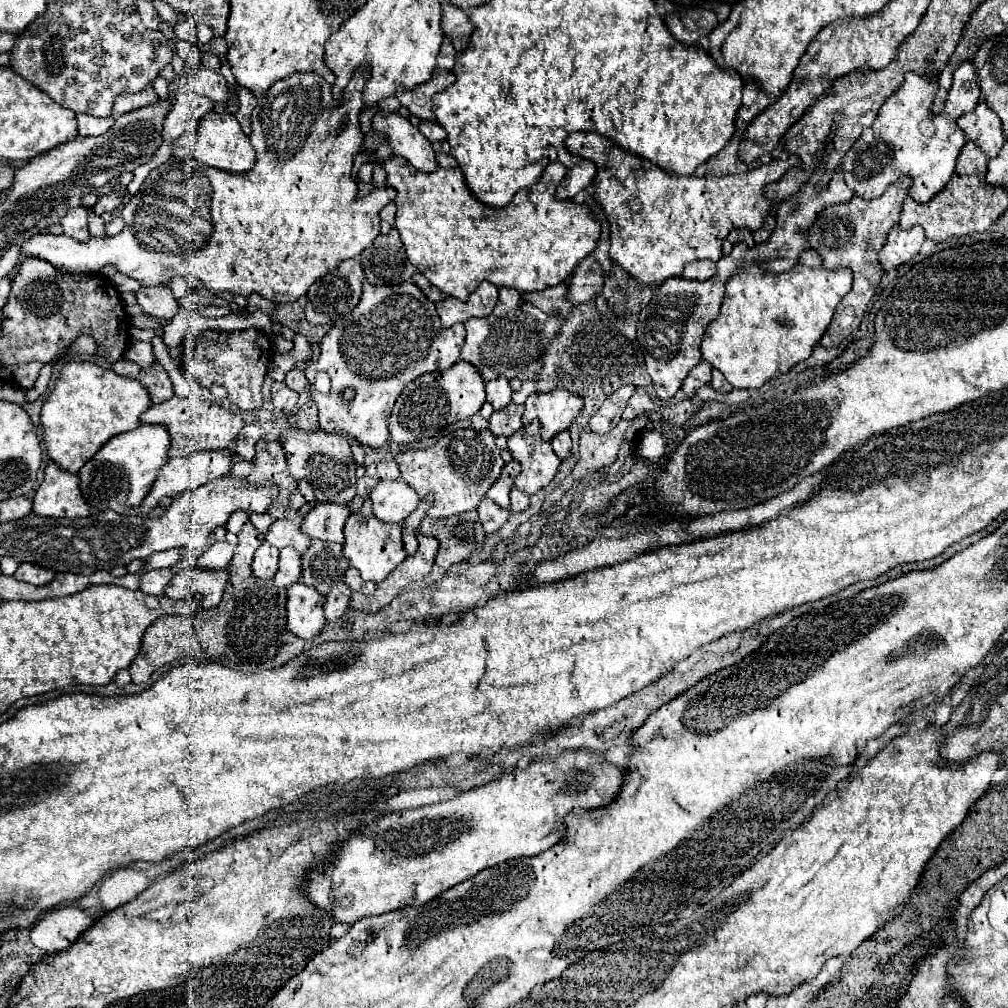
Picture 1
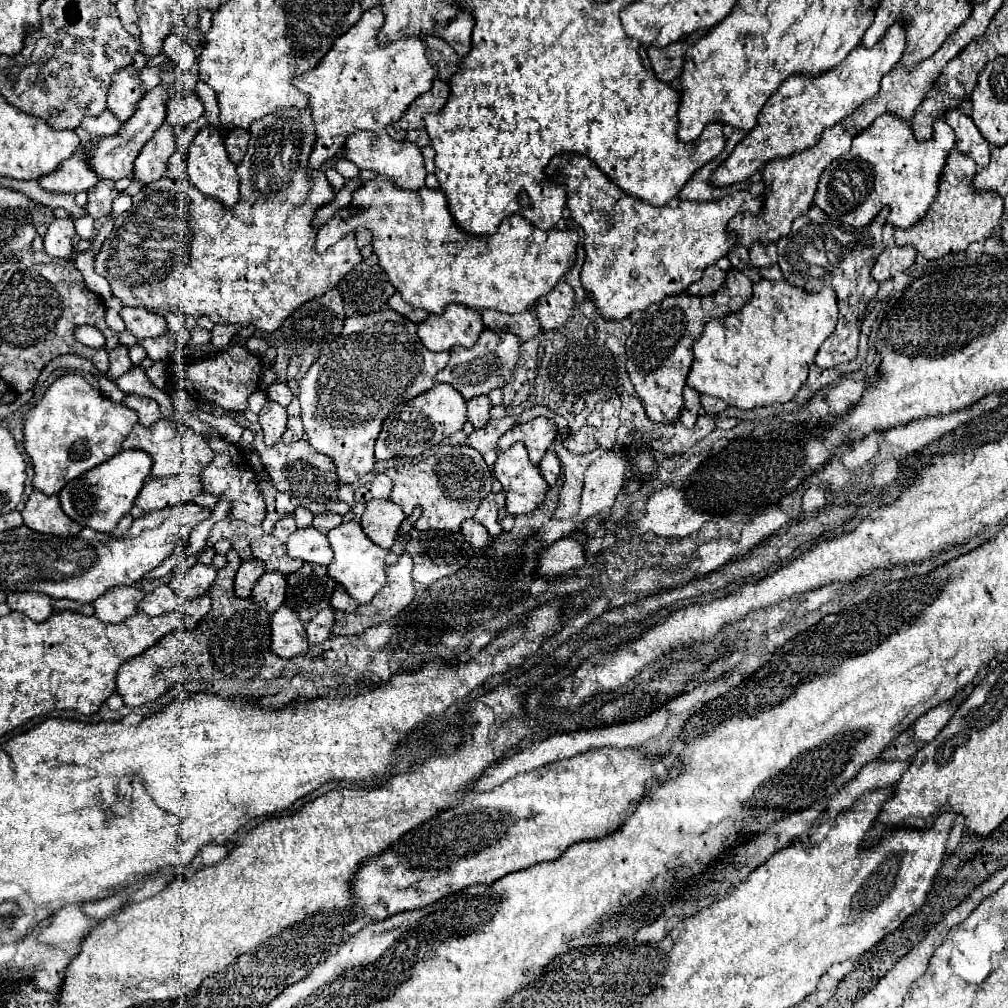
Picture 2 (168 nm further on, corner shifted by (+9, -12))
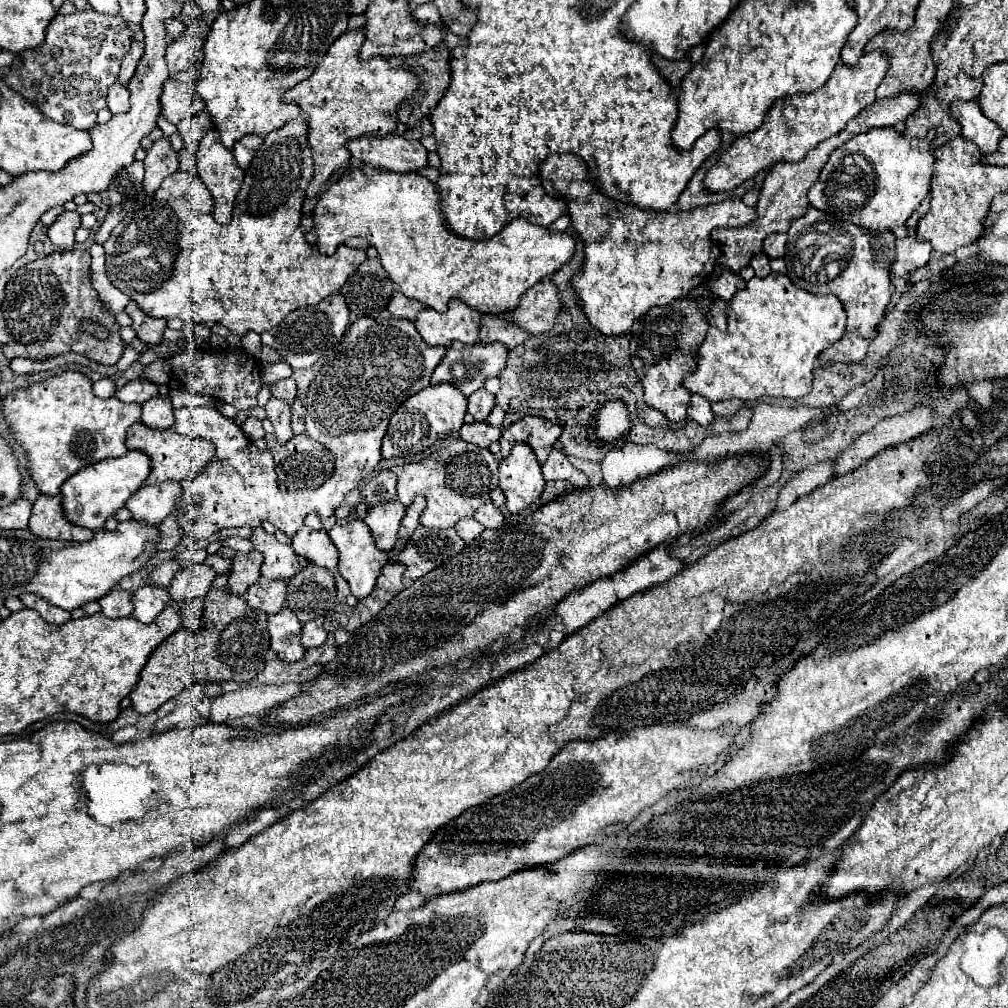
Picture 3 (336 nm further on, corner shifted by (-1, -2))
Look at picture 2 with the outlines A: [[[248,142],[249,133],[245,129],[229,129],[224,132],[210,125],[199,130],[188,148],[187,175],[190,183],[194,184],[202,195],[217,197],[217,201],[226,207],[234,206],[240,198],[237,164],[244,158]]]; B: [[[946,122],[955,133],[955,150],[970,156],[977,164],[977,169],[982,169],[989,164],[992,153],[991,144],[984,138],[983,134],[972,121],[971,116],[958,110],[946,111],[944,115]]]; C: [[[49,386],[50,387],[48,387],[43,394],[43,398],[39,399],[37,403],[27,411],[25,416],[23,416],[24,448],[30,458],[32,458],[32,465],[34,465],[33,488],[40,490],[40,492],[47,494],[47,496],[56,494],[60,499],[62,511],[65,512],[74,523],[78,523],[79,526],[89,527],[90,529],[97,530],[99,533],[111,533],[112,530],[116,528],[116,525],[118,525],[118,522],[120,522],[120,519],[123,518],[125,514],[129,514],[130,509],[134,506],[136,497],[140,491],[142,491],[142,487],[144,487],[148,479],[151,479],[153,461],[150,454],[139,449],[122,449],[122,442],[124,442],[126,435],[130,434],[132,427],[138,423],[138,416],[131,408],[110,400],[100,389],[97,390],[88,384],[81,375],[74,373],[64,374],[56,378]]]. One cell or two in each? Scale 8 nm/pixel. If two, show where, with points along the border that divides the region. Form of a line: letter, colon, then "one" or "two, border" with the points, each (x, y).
A: two, border (224, 132), (223, 143), (225, 150), (236, 165)
B: one
C: two, border (121, 448), (111, 458), (71, 480), (57, 495)

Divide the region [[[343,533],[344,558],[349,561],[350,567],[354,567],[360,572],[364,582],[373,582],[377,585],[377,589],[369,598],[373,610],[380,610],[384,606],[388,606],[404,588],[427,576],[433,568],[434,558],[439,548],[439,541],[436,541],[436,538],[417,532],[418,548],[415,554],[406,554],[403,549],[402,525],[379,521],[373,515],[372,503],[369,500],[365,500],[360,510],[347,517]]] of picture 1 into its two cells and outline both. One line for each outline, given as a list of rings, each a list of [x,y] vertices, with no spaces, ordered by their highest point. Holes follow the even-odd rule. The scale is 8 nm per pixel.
[[[365,500],[360,510],[347,517],[343,528],[344,543],[343,556],[354,567],[364,582],[373,582],[375,585],[386,581],[390,574],[406,561],[408,554],[403,549],[402,525],[381,522],[373,515],[372,503]]]
[[[418,532],[416,534],[418,548],[415,554],[408,555],[406,561],[399,565],[386,581],[380,582],[375,592],[371,594],[369,602],[371,602],[373,610],[380,610],[384,606],[388,606],[404,588],[416,583],[417,580],[421,580],[431,572],[439,541]]]

